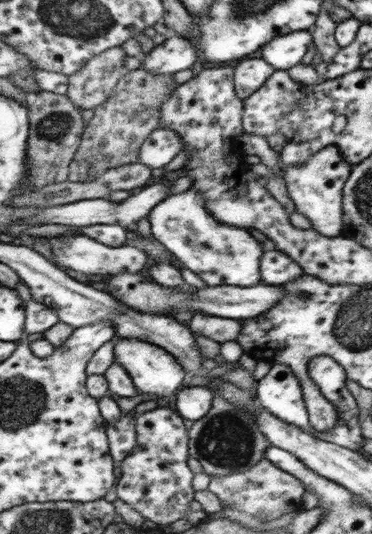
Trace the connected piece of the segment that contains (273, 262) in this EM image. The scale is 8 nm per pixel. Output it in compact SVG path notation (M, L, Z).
M278 250L266 251L260 258L261 282L265 285L282 286L304 274L288 255Z

